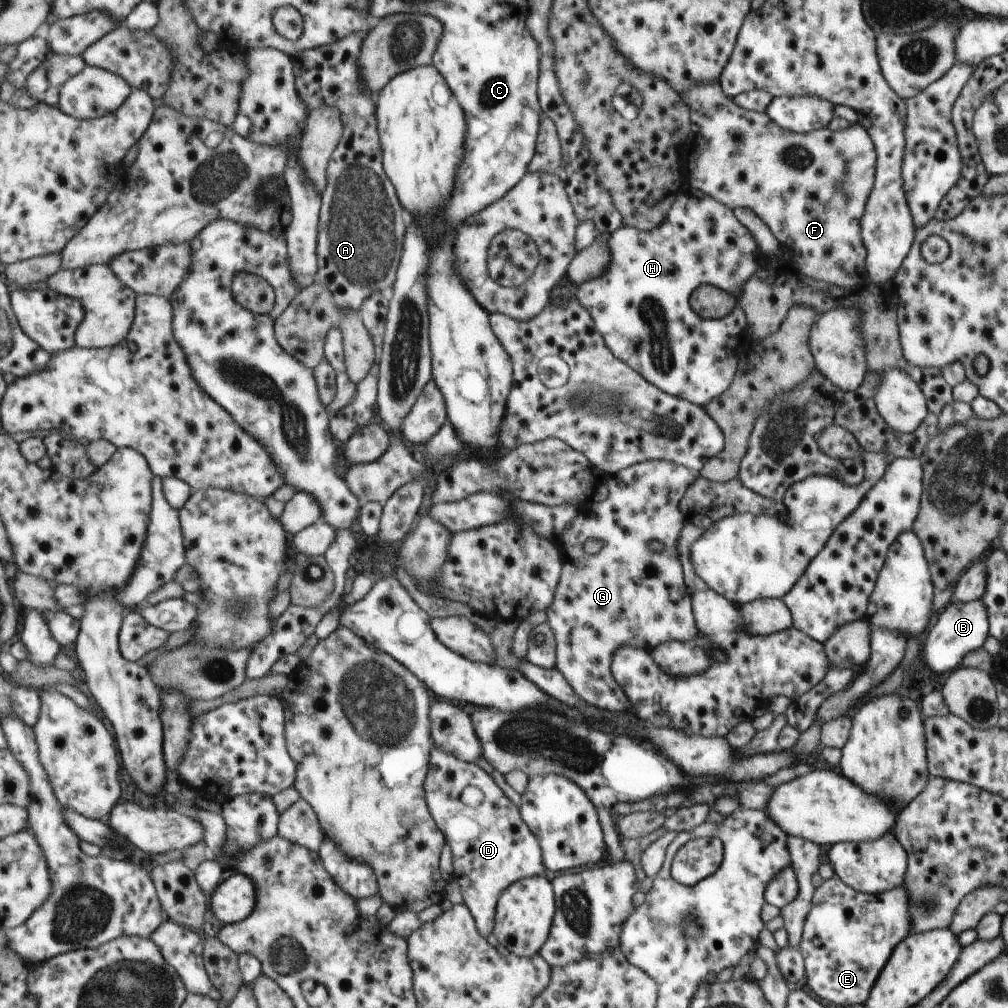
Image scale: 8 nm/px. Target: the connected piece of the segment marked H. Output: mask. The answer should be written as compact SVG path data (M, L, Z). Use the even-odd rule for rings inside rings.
M689 187L679 196L680 200L675 200L669 211L668 220L660 224L656 232L642 232L623 225L611 233L607 242L611 256L608 272L596 280L577 285L575 297L588 312L592 312L592 316L596 316L595 327L604 332L603 338L608 340L608 348L612 348L611 351L616 352L620 360L631 365L656 388L672 396L685 397L692 404L706 408L708 403L727 392L738 368L738 358L744 354L746 346L757 339L752 336L746 312L742 312L740 306L734 308L726 320L706 320L690 308L688 298L700 284L712 284L720 290L742 294L746 280L758 271L756 268L766 256L760 252L760 244L756 244L752 232L740 224L727 205L701 190Z

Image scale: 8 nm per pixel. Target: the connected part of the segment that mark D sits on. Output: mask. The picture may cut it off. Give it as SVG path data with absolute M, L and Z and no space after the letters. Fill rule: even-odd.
M438 747L432 748L424 792L428 808L452 850L453 880L461 886L463 903L475 917L477 931L486 938L494 933L496 904L510 884L533 876L549 876L542 862L540 842L528 828L519 807L476 763L460 760ZM467 786L482 790L484 799L479 805L468 806L460 799Z

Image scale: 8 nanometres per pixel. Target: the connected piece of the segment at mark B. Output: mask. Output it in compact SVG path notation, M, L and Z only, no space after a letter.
M978 600L970 602L951 602L938 613L932 628L923 635L926 638L922 648L922 662L936 674L956 671L962 665L962 659L968 652L982 648L990 636L990 621L988 620L987 605Z

